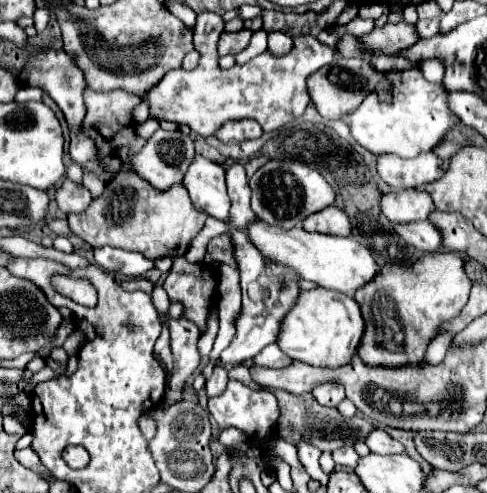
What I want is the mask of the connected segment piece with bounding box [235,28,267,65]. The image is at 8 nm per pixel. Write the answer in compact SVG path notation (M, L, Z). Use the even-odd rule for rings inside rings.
M261 28L253 32L250 44L246 49L236 55L236 63L244 65L251 59L267 50L267 32Z

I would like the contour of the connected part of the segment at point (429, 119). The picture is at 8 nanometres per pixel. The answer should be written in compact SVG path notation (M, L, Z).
M420 69L386 71L390 81L392 101L382 101L378 93L368 93L364 101L346 115L350 135L374 155L394 153L398 157L416 157L422 151L430 151L456 123L456 117L448 109L446 89L436 83L424 81Z

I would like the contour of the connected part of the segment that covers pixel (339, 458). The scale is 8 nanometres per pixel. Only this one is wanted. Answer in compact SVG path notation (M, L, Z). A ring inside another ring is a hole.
M340 447L340 449L332 451L332 459L334 459L336 465L354 469L356 467L356 461L358 461L358 455L356 455L356 451L352 447Z

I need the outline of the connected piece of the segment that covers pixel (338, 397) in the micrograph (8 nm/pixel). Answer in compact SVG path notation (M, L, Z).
M324 383L324 385L316 387L312 391L312 395L320 405L326 405L326 407L336 407L346 397L344 387L338 383Z

